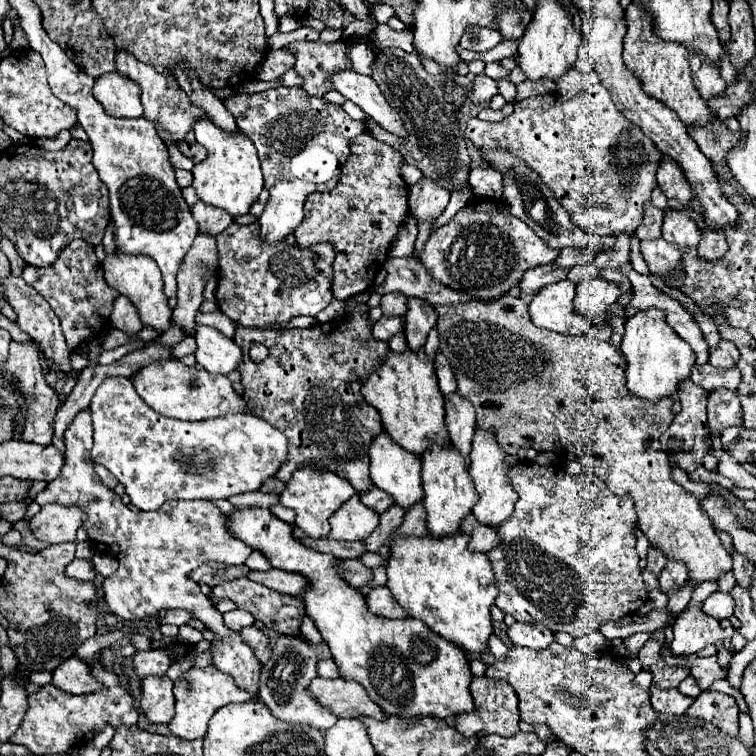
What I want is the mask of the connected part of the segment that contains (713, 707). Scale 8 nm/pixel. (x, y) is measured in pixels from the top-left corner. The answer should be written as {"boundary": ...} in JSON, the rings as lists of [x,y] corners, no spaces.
{"boundary":[[[702,692],[686,712],[688,716],[716,724],[722,732],[738,736],[738,704],[722,692]]]}

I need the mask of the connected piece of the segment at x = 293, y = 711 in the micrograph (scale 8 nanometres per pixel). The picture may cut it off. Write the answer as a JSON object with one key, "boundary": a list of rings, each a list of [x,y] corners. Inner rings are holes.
{"boundary":[[[278,636],[278,640],[272,646],[272,656],[268,664],[262,664],[260,668],[260,700],[272,710],[276,718],[288,720],[288,722],[302,722],[302,724],[312,724],[314,728],[326,730],[332,724],[336,724],[336,716],[332,710],[324,708],[312,692],[308,692],[308,684],[312,678],[318,676],[316,672],[316,650],[312,644],[302,640],[302,636]]]}

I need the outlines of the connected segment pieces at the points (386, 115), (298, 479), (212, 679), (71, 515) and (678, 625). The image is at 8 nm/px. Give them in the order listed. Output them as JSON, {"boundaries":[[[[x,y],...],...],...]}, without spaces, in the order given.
{"boundaries":[[[[340,72],[334,76],[334,88],[344,94],[348,100],[358,104],[374,122],[378,122],[386,132],[406,138],[408,130],[404,128],[402,118],[392,110],[378,84],[358,72]]],[[[304,466],[294,472],[294,476],[288,482],[288,488],[280,494],[280,504],[296,510],[296,526],[302,528],[310,538],[324,538],[330,532],[328,518],[340,508],[348,498],[352,498],[356,490],[352,484],[344,478],[340,478],[334,472],[320,470],[316,466]]],[[[216,666],[206,668],[190,668],[188,672],[180,674],[174,682],[174,696],[176,696],[176,714],[172,718],[170,732],[184,740],[196,740],[204,738],[208,730],[208,720],[214,716],[214,712],[230,702],[246,702],[252,700],[252,694],[244,688],[238,688],[234,684],[234,678],[230,674],[220,672]]],[[[46,504],[30,520],[30,528],[38,540],[48,544],[62,544],[74,542],[76,532],[84,524],[84,520],[86,514],[78,506]]],[[[702,604],[686,606],[672,624],[674,640],[672,652],[678,656],[696,654],[708,644],[722,644],[732,638],[734,628],[730,620],[716,620],[702,610]]]]}

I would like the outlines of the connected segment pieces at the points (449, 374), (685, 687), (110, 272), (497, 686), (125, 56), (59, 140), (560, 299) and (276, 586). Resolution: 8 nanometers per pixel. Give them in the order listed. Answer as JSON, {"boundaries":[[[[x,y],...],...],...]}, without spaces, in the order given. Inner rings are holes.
{"boundaries":[[[[436,352],[434,356],[434,366],[436,366],[436,376],[440,380],[440,390],[442,394],[448,394],[448,392],[454,392],[456,390],[456,376],[450,368],[450,362],[448,358],[442,354],[442,352]]],[[[688,676],[680,686],[678,686],[678,690],[680,692],[684,692],[686,696],[692,696],[692,698],[696,698],[702,690],[698,688],[698,684],[696,684],[696,680],[694,680],[694,676]]],[[[116,250],[112,256],[106,256],[102,260],[102,268],[104,268],[104,278],[106,278],[108,286],[112,286],[120,294],[124,294],[138,308],[138,314],[146,326],[152,326],[158,332],[168,330],[172,310],[168,308],[168,298],[164,298],[162,274],[154,260],[150,260],[148,256],[142,256],[142,254],[130,256],[130,254]]],[[[478,676],[478,678],[472,678],[470,688],[472,688],[472,698],[474,698],[474,712],[454,716],[454,726],[460,734],[464,736],[488,736],[488,734],[514,736],[520,730],[518,728],[518,722],[520,722],[518,696],[508,682],[492,680],[488,676]]],[[[120,48],[116,52],[116,68],[122,76],[132,78],[140,84],[142,88],[142,106],[144,106],[144,118],[150,120],[156,128],[158,134],[164,142],[180,142],[184,140],[184,136],[188,134],[188,130],[192,128],[194,120],[198,116],[202,116],[202,108],[198,108],[196,104],[192,104],[188,100],[188,96],[182,92],[182,88],[178,86],[178,82],[174,80],[172,74],[166,72],[156,72],[156,68],[152,64],[144,64],[140,60],[136,60],[128,50]]],[[[60,132],[60,134],[58,134],[56,138],[52,138],[52,140],[48,140],[48,138],[38,138],[38,140],[36,140],[36,146],[44,148],[44,150],[62,150],[70,140],[72,140],[70,132]]],[[[568,278],[542,288],[528,304],[532,322],[560,334],[588,334],[592,322],[574,310],[574,290],[576,286]]],[[[268,570],[268,572],[248,572],[250,580],[259,584],[264,584],[276,592],[282,592],[282,594],[290,594],[290,596],[298,596],[298,592],[302,592],[306,588],[306,582],[304,576],[300,574],[292,574],[292,572],[286,572],[286,570]]]]}

